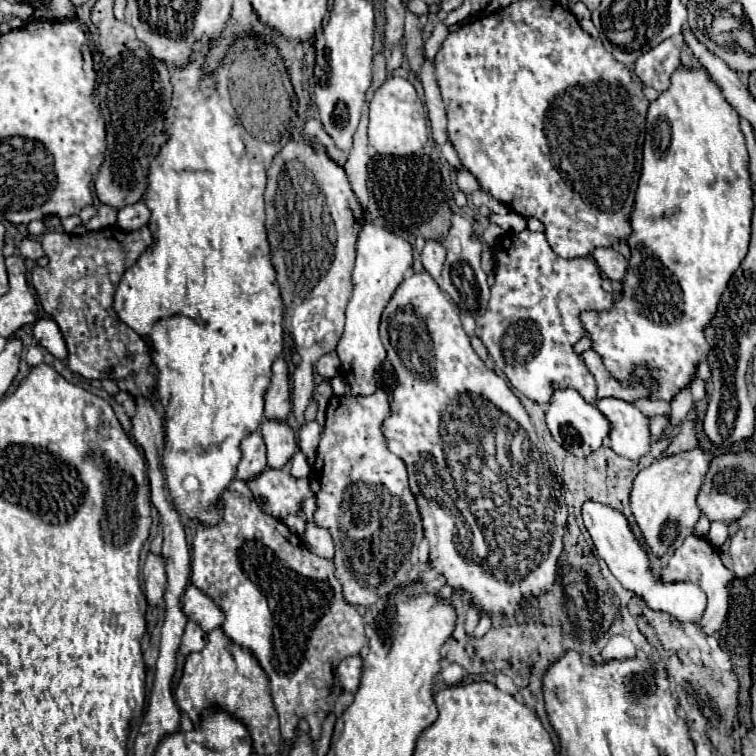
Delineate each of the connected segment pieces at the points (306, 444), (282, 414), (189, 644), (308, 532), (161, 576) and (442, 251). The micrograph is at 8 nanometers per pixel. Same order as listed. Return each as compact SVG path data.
M306 422L298 430L298 446L306 454L308 464L314 464L316 448L320 442L320 432L322 432L322 426L318 422Z
M278 358L272 364L272 382L264 394L264 416L268 420L286 422L290 414L290 384L288 384L288 366L284 358Z
M188 622L182 634L182 642L180 642L180 654L188 656L192 652L200 652L206 644L206 634L202 632L202 628L198 624Z
M308 522L306 528L304 528L304 534L302 534L302 542L304 546L322 556L322 558L332 558L334 556L334 548L332 548L332 538L328 536L328 532L320 526L316 526L314 522Z
M148 554L146 564L142 568L144 578L144 590L150 606L158 606L164 600L166 590L166 570L164 570L164 558L158 554Z
M428 240L422 250L422 264L430 272L432 278L440 276L444 260L446 260L446 248L436 240Z

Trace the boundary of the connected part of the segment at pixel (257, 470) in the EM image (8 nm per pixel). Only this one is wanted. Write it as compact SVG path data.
M252 432L242 440L242 460L236 470L236 478L242 482L254 480L266 470L266 446L260 432Z

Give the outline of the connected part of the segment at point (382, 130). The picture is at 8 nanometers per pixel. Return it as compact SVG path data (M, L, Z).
M388 78L370 100L370 122L368 140L382 156L408 156L424 148L428 140L428 116L414 90L414 86L404 78Z

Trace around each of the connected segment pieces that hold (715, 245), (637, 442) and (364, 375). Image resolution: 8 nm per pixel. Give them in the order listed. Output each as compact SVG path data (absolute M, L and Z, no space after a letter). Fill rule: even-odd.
M680 66L674 74L672 74L672 84L666 92L662 92L654 102L650 102L648 108L648 122L646 122L646 142L644 142L644 160L642 160L642 174L640 174L640 182L636 188L636 196L634 196L634 210L630 214L630 226L632 226L632 234L628 236L626 244L630 246L630 258L628 258L628 270L624 274L622 280L622 292L618 296L614 296L614 306L610 308L610 312L604 310L586 310L580 314L580 322L584 328L584 334L592 340L592 350L600 354L606 370L624 386L630 384L630 376L632 372L640 366L644 370L648 370L648 374L656 380L658 390L650 394L650 400L672 400L684 386L688 386L694 376L696 376L696 368L700 362L706 362L706 356L710 352L710 346L706 342L704 336L704 328L712 322L720 298L724 294L724 290L728 288L728 282L732 278L732 274L736 272L736 268L740 268L740 262L744 260L746 252L748 252L748 242L750 242L750 218L752 218L752 184L750 184L750 172L748 172L748 150L746 150L746 140L740 132L740 124L738 124L738 114L736 110L724 100L724 96L720 96L720 88L716 88L716 84L712 84L712 80L708 80L708 72L704 72L702 68L690 70ZM660 262L662 266L670 272L670 274L660 274ZM670 276L674 278L674 282L678 282L680 290L670 290Z
M604 398L596 408L608 418L612 430L608 434L610 448L624 458L640 458L650 450L648 418L630 402L618 398Z
M364 224L356 242L356 264L352 270L352 296L346 306L346 326L344 334L336 346L342 378L350 384L352 394L368 396L376 390L374 372L384 362L386 350L382 346L378 324L384 306L392 298L398 284L404 280L404 272L412 266L412 246L404 238L388 232L386 228L378 228L372 224Z

